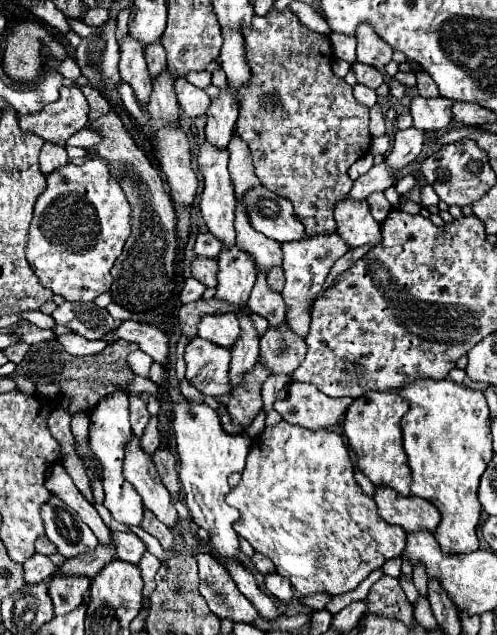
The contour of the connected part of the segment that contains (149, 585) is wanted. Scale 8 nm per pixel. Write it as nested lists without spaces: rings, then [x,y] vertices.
[[[145,551],[145,555],[141,557],[141,561],[139,561],[139,569],[141,569],[141,577],[143,577],[143,581],[145,581],[145,587],[143,587],[143,605],[147,605],[149,603],[149,593],[153,591],[153,587],[155,587],[155,573],[157,573],[157,569],[159,569],[159,559],[155,557],[155,555],[151,555],[149,551]]]

